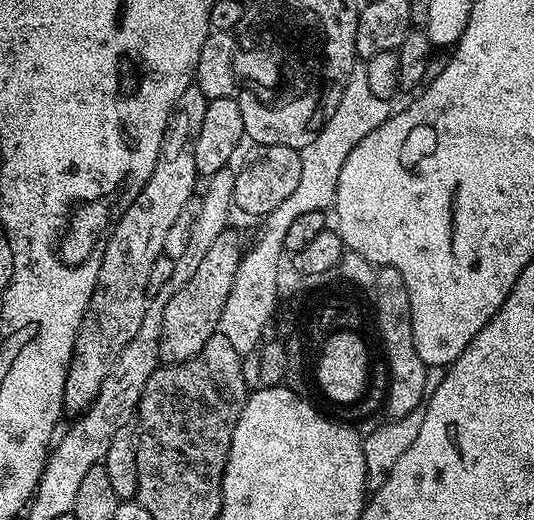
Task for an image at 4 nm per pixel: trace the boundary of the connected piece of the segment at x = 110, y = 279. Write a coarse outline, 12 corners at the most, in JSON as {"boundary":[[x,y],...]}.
{"boundary":[[179,93],[151,177],[108,232],[65,386],[88,411],[198,190],[209,100]]}

